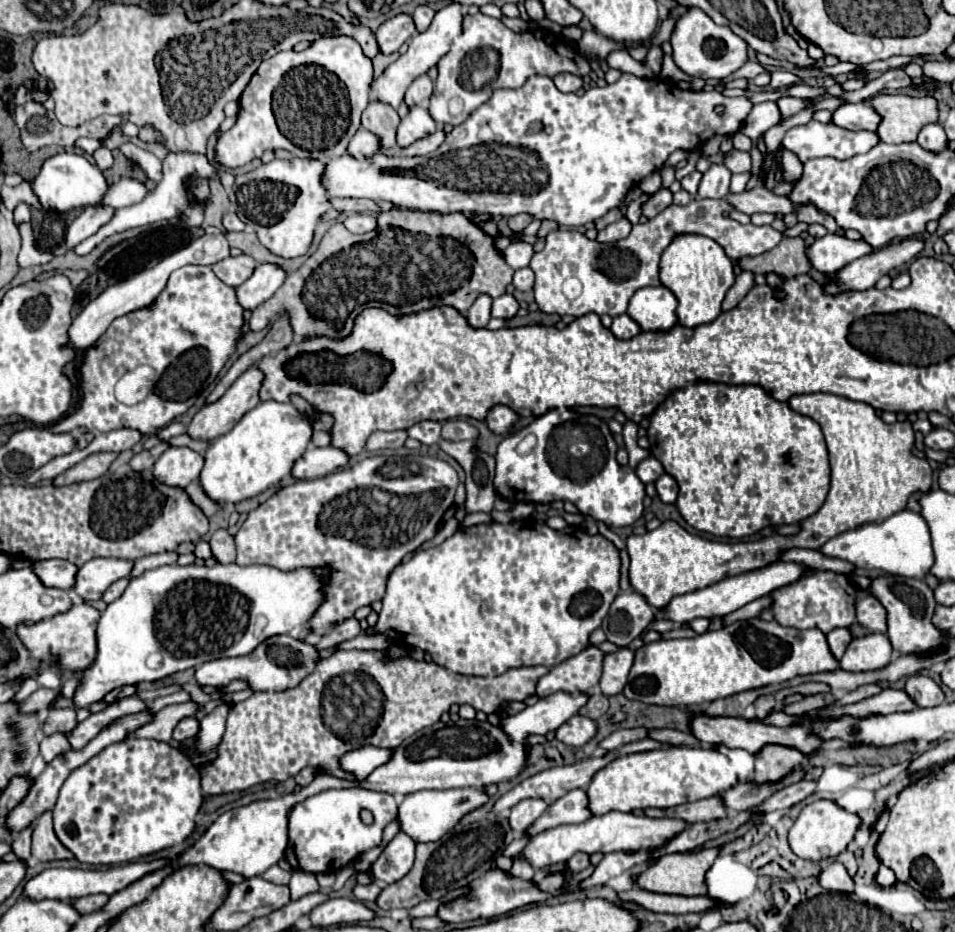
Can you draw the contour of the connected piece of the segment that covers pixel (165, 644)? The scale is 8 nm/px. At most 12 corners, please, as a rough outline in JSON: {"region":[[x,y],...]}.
{"region":[[165,565],[97,625],[73,707],[307,625],[333,565]]}

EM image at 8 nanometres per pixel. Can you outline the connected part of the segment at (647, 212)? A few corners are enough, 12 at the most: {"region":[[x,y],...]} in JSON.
{"region":[[659,189],[643,205],[647,219],[659,215],[669,207],[669,189]]}

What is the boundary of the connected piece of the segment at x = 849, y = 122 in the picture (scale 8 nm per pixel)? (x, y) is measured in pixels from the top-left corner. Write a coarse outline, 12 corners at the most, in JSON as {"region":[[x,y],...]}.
{"region":[[843,103],[833,123],[849,131],[875,131],[881,117],[869,103]]}

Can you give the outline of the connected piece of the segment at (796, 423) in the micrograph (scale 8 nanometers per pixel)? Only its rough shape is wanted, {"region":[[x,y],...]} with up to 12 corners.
{"region":[[699,381],[649,417],[677,509],[741,539],[829,491],[819,423]]}

